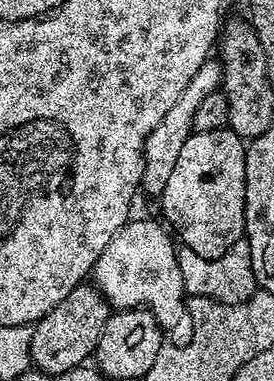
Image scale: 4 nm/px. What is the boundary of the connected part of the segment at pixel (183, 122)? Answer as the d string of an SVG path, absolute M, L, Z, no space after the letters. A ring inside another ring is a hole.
M209 58L207 62L191 77L191 82L187 84L187 89L183 89L183 94L175 105L171 105L171 110L167 112L167 117L155 129L151 131L151 137L145 139L145 168L141 178L140 190L145 191L153 197L160 197L163 189L167 189L167 181L171 177L171 172L175 169L175 157L179 157L179 149L183 149L183 141L193 134L193 122L195 121L195 109L199 109L205 97L211 97L211 93L219 90L221 85L221 65L216 58Z

